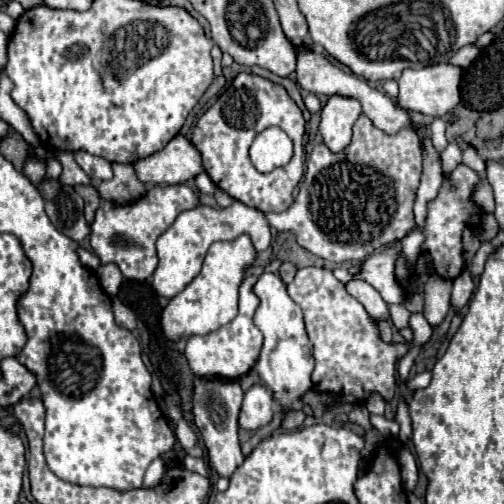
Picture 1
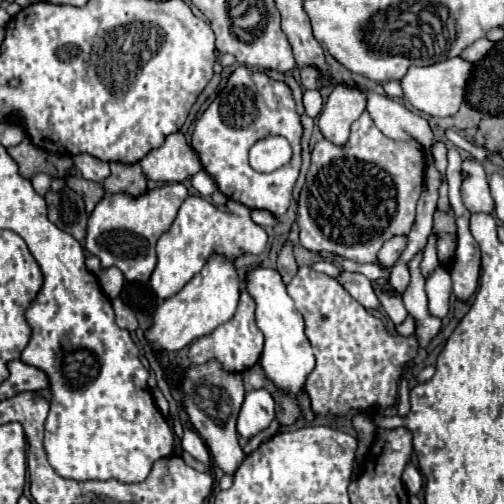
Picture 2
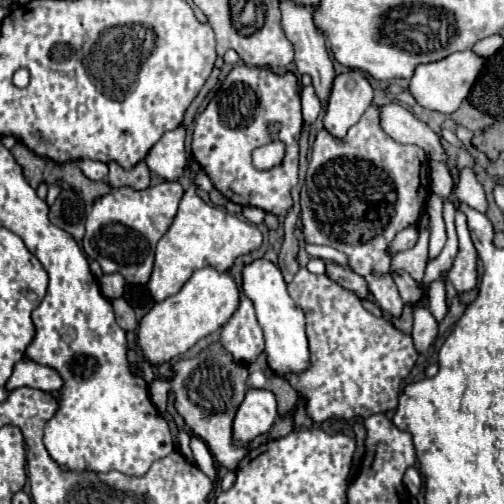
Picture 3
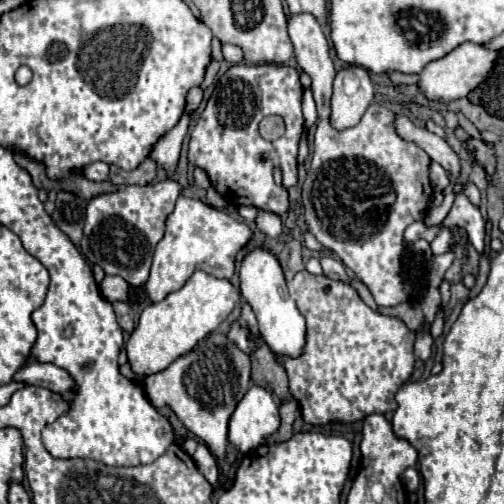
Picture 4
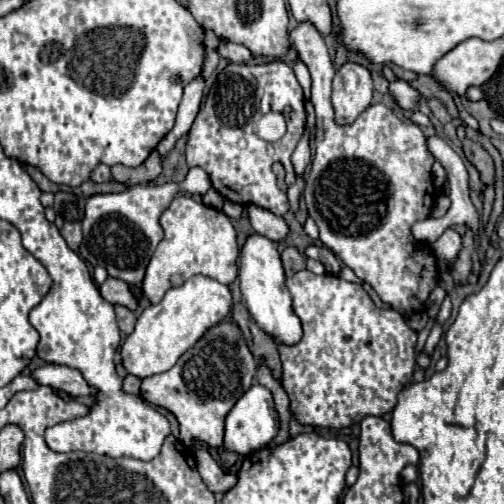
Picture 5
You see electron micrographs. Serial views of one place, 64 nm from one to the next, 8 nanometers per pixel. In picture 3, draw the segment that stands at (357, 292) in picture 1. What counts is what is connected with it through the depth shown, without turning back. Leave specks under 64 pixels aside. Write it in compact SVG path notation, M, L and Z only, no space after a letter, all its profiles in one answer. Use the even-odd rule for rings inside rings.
M326 262L326 274L328 278L332 278L334 282L338 282L340 286L352 290L358 298L366 298L370 296L368 292L368 286L366 286L366 280L362 276L358 276L356 272L352 272L350 268L344 268L336 262Z

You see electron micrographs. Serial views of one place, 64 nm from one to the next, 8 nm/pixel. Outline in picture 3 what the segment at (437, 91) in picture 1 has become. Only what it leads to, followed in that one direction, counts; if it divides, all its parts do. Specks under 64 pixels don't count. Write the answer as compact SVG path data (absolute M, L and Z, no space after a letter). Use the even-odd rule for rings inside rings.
M464 50L464 52L454 52L452 56L446 56L444 60L430 62L430 64L420 64L410 78L410 92L416 98L418 104L438 110L444 114L452 114L460 102L470 94L476 78L480 76L482 68L486 64L486 56L476 54L474 50Z

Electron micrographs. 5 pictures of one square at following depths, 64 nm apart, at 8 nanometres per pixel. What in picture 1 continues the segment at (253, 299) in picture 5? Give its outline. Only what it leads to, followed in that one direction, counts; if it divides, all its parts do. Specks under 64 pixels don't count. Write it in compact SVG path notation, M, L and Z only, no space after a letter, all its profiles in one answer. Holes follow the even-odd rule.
M264 272L258 276L256 284L252 286L256 296L260 298L260 306L254 314L254 324L264 334L264 346L260 352L260 358L254 366L254 370L260 374L264 384L272 390L274 400L282 406L292 406L302 398L304 392L312 388L310 374L314 370L314 358L312 358L312 342L306 336L302 310L298 304L288 296L286 284L280 280L280 276L272 272Z

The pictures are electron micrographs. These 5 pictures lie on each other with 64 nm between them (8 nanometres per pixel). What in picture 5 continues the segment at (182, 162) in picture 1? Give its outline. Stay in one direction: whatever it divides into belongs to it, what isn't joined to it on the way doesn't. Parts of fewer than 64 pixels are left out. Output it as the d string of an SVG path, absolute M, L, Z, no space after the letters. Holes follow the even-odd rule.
M202 74L196 76L190 84L184 86L180 110L178 110L178 116L176 116L176 124L174 124L174 128L164 136L164 140L156 146L156 150L158 150L162 156L164 156L166 152L170 152L170 150L174 148L176 140L190 130L190 126L192 126L192 122L194 122L194 118L196 118L196 114L198 114L198 108L200 108L202 90L204 90L204 78L202 78Z

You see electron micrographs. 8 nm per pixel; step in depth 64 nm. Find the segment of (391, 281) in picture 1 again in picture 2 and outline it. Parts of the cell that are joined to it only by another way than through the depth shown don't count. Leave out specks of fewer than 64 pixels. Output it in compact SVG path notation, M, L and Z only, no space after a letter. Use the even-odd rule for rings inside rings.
M394 236L392 240L388 240L382 250L378 252L378 260L382 262L382 266L392 266L396 262L396 258L400 258L400 254L404 252L408 244L408 236ZM328 260L314 262L314 264L312 264L312 268L314 268L316 272L324 272L324 274L328 274L328 276L338 276L338 272L340 272L340 268L338 268L336 264L328 262Z

